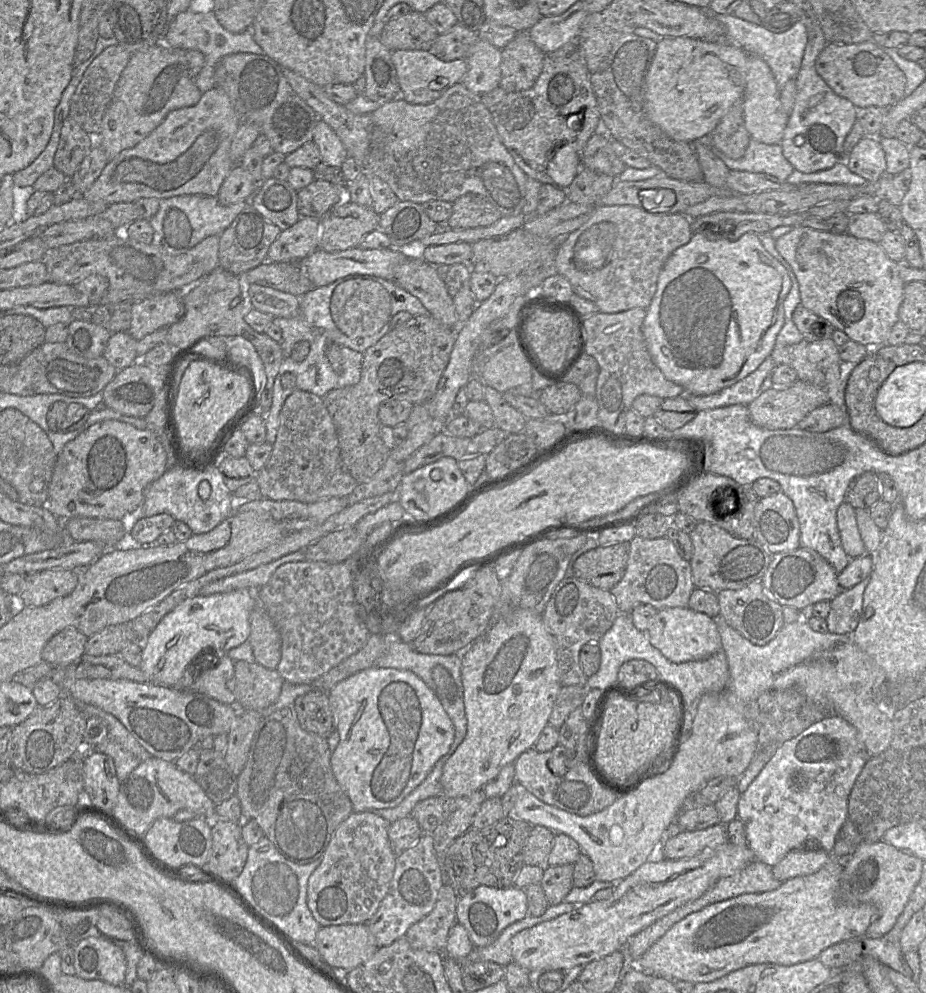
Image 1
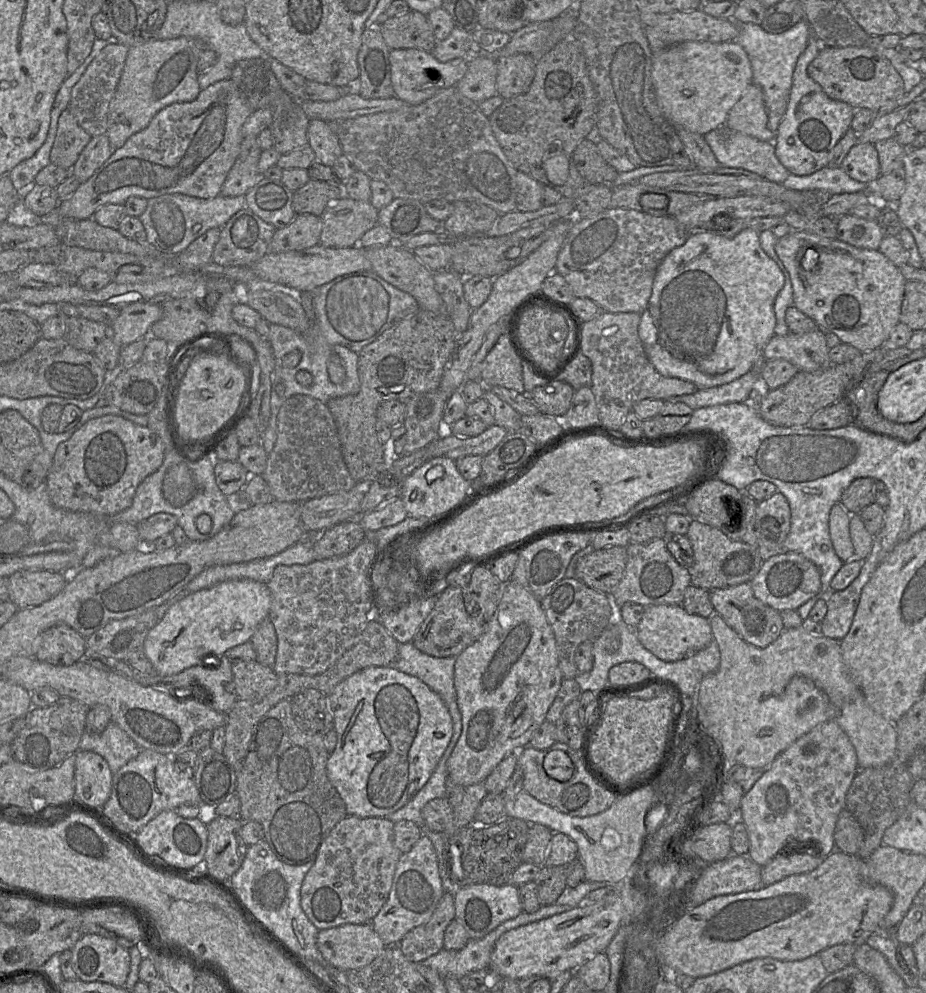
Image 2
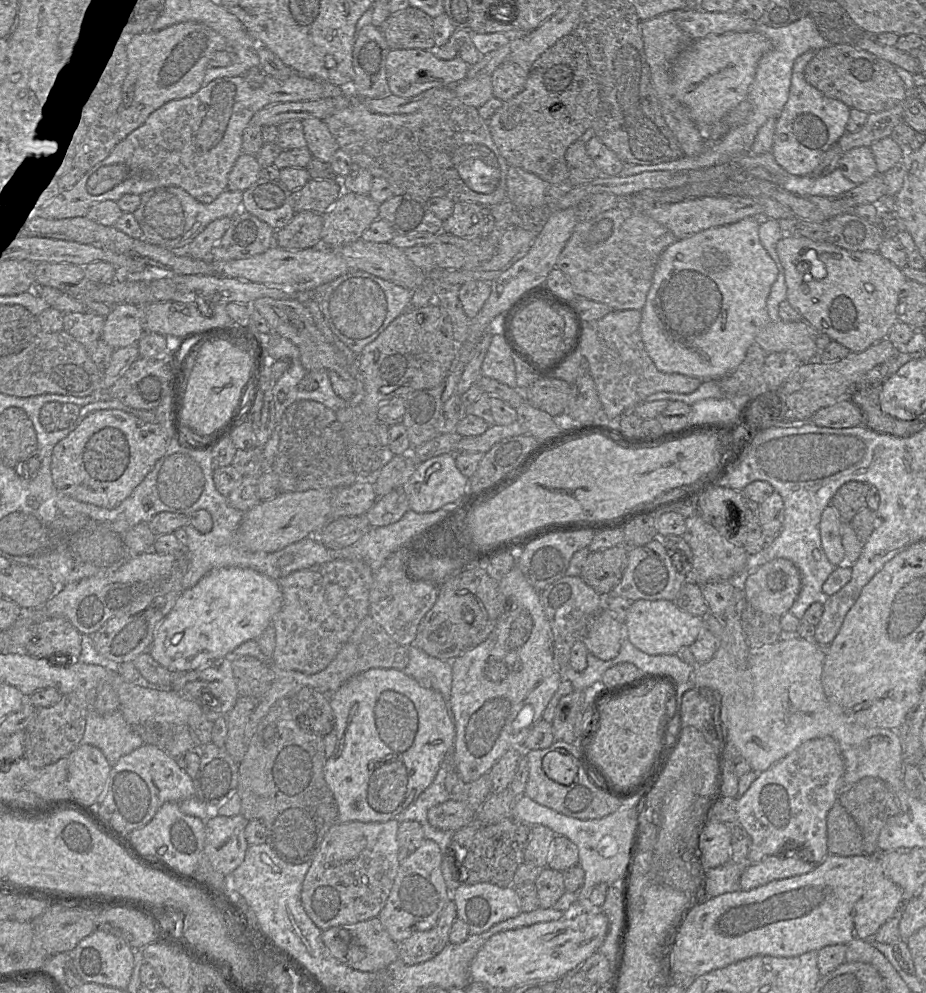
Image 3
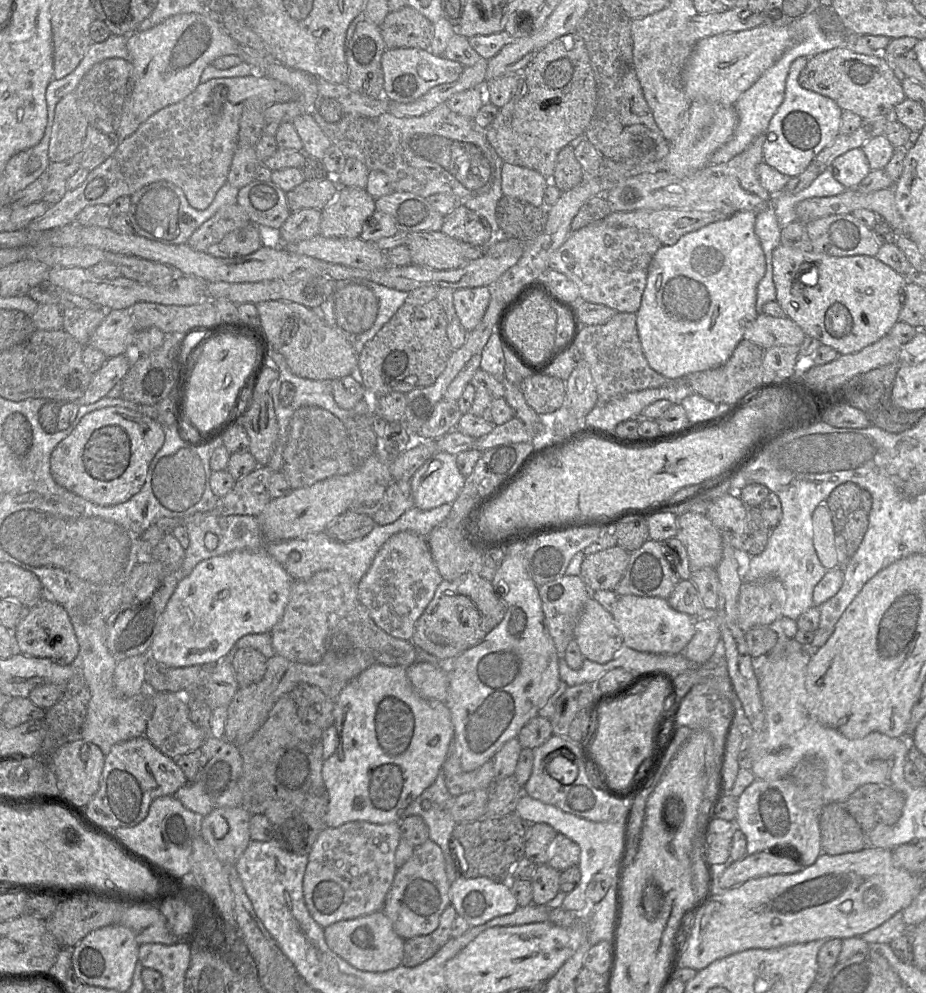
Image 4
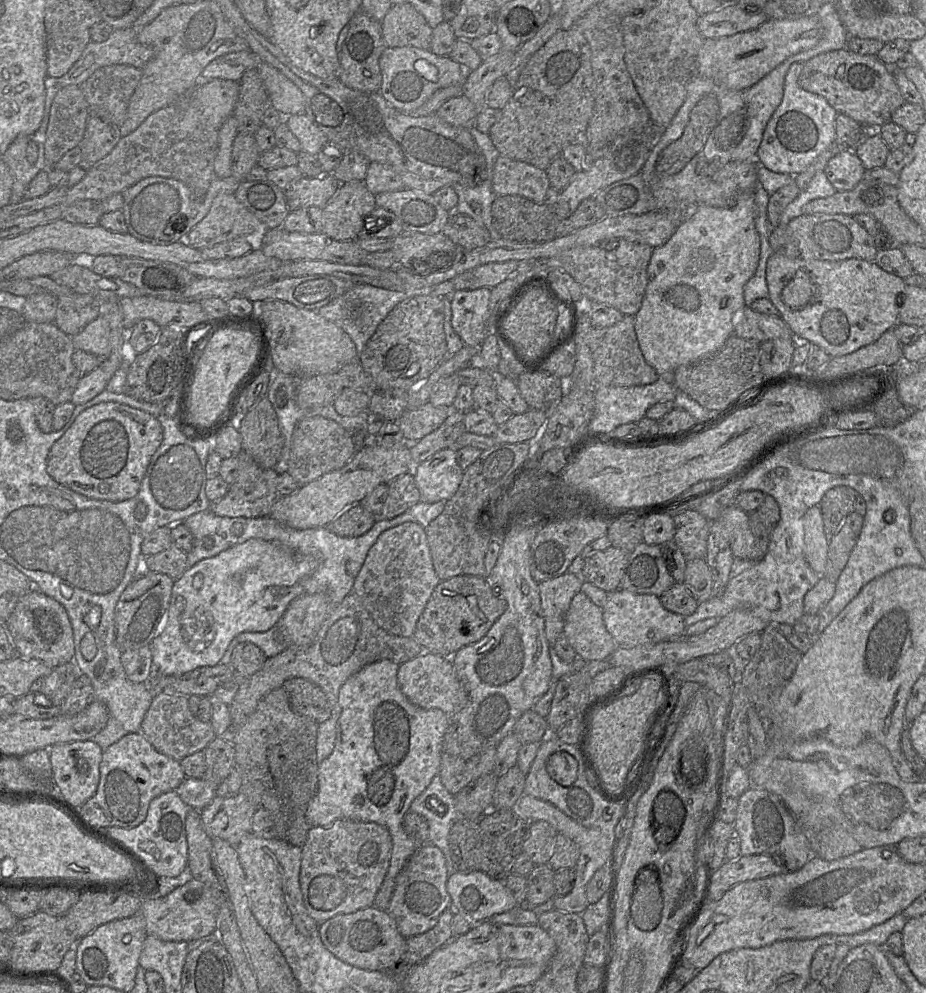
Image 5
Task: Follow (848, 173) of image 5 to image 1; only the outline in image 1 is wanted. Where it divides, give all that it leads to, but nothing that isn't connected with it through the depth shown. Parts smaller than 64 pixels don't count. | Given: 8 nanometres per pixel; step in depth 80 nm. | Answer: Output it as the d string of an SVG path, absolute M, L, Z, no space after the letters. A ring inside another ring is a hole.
M863 137L846 157L850 171L876 183L886 171L885 153L878 137Z

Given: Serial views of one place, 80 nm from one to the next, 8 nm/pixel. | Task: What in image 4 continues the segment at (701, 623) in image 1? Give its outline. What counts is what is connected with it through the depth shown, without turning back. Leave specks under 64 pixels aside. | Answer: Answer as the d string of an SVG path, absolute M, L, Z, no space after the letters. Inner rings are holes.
M636 595L618 596L616 608L612 612L615 624L621 632L623 644L639 652L655 654L682 654L695 633L695 618L674 610L667 599L641 597Z

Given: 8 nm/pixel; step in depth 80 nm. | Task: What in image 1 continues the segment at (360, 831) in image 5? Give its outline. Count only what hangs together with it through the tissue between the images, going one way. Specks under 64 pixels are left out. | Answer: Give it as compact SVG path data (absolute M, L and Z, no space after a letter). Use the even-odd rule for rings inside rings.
M353 812L335 830L321 864L308 880L307 906L321 927L366 924L377 912L389 892L397 856L391 848L388 830L391 823L373 812Z

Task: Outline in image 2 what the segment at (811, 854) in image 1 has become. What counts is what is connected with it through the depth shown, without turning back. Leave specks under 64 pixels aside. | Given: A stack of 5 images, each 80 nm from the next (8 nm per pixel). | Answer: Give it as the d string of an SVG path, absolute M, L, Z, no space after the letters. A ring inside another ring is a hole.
M800 848L776 855L762 867L761 878L764 886L779 882L786 877L809 873L815 870L824 860L818 855L819 848L813 850Z

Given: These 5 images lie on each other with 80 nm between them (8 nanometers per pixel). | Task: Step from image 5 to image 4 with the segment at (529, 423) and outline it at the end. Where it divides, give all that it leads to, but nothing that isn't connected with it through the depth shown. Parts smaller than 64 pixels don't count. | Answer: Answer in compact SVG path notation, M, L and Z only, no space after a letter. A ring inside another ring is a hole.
M516 417L502 425L496 425L486 436L476 440L475 448L481 452L506 443L531 442L533 432Z

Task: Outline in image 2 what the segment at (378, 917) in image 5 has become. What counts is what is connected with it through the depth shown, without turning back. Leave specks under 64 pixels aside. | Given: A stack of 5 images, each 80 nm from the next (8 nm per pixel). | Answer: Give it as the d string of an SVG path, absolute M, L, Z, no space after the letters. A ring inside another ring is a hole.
M371 923L344 924L323 929L317 935L317 948L324 960L337 971L359 970L369 965L385 948Z

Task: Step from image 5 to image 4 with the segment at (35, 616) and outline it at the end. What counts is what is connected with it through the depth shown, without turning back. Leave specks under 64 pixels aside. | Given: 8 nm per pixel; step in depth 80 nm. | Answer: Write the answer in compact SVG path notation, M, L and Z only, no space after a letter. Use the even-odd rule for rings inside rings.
M43 597L34 606L26 608L12 632L16 649L27 656L49 658L61 665L71 665L79 652L79 644L67 611L50 597Z

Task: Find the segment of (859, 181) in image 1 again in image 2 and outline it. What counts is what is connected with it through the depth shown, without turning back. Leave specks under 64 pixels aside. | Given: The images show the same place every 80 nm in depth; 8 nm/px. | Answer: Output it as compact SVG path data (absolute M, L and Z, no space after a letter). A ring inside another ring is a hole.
M825 167L807 176L790 174L782 186L790 190L825 192L834 195L869 190L867 184L853 180L841 167Z

